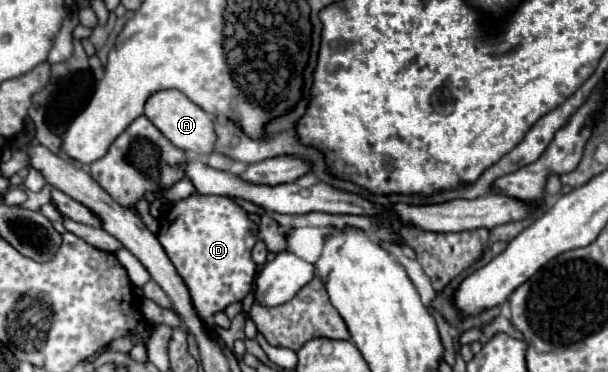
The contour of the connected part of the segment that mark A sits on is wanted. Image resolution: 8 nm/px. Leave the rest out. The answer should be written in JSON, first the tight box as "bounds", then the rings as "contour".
{"bounds":[144,89,216,155],"contour":[[[164,89],[156,91],[154,95],[148,97],[144,105],[144,115],[180,149],[184,151],[194,151],[198,155],[208,155],[212,153],[212,145],[216,141],[214,135],[214,125],[206,111],[202,111],[198,105],[194,105],[182,91],[178,89]]]}

